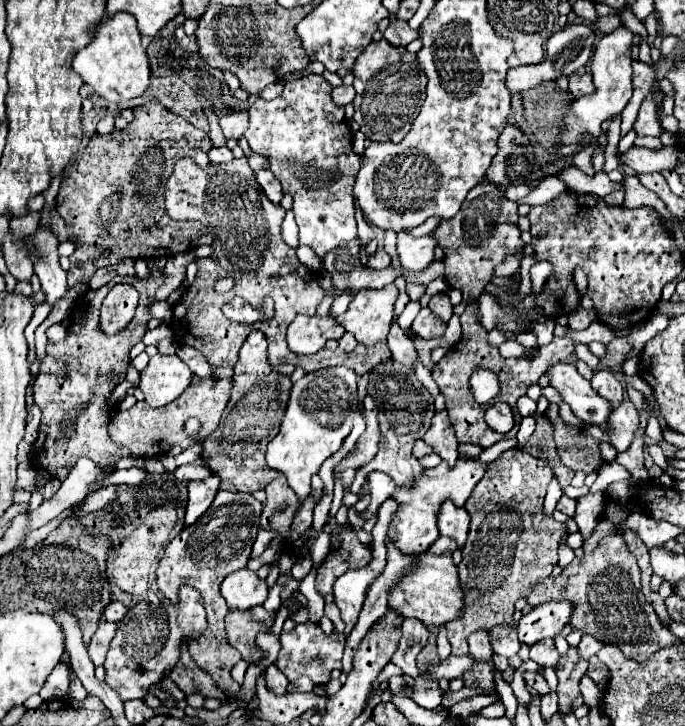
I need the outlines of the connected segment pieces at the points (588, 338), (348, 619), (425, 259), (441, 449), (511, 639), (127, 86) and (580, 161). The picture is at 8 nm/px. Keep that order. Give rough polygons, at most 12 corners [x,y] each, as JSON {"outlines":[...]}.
{"outlines":[[[595,320],[587,330],[579,332],[579,342],[593,340],[609,344],[611,328]],[[389,496],[373,528],[373,560],[347,570],[333,586],[335,604],[347,624],[357,622],[367,586],[385,568],[385,534],[397,504]],[[397,236],[403,268],[419,272],[433,260],[431,236]],[[435,412],[423,440],[447,462],[459,457],[447,412]],[[517,632],[501,640],[491,638],[495,654],[511,658],[519,654]],[[105,18],[73,70],[109,102],[149,88],[135,18]],[[584,148],[575,155],[572,164],[588,176],[594,176],[591,162],[595,149]]]}

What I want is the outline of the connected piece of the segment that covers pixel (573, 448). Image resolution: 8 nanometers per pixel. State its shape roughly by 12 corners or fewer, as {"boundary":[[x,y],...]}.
{"boundary":[[551,404],[545,416],[555,428],[563,466],[589,474],[603,464],[601,440],[559,418]]}

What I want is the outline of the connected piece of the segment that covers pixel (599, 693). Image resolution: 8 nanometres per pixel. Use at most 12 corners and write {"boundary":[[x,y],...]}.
{"boundary":[[587,674],[581,696],[589,708],[603,704],[603,690]]}

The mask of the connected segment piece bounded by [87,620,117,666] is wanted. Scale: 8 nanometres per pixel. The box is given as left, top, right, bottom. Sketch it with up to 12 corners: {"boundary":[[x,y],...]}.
{"boundary":[[103,620],[87,646],[95,666],[105,662],[117,624]]}

